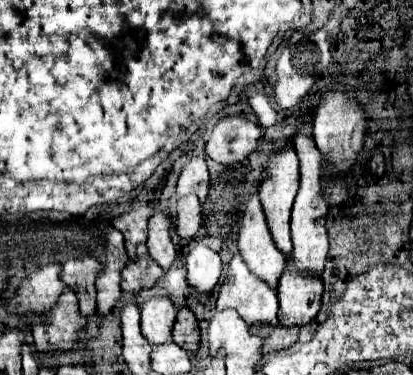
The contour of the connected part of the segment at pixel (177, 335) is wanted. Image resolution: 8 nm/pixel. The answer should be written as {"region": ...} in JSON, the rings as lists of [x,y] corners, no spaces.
{"region":[[[179,308],[177,312],[177,320],[173,324],[173,342],[189,352],[195,352],[199,346],[199,326],[189,308]]]}

